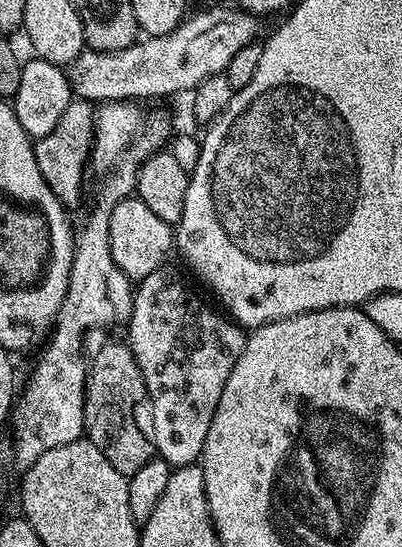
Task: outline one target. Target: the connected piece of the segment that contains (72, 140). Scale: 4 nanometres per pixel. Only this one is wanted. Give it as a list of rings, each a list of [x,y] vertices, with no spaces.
[[[73,102],[65,110],[61,122],[49,130],[47,136],[34,141],[37,166],[41,169],[41,178],[49,184],[49,190],[64,204],[71,206],[83,196],[83,175],[88,175],[91,159],[91,143],[95,137],[96,109],[87,102]]]

